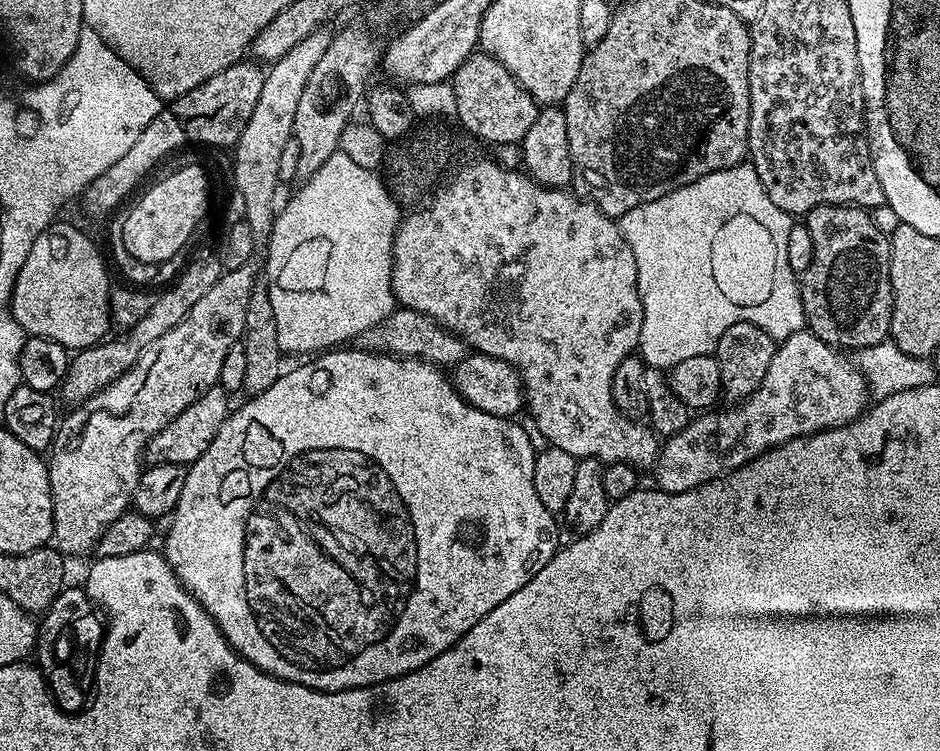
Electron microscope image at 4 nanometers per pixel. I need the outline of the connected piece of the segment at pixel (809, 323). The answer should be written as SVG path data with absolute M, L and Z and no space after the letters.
M843 204L814 206L806 213L810 238L814 238L814 258L799 277L800 297L807 331L831 348L859 350L881 344L892 331L892 283L890 282L890 238L874 226L863 208Z

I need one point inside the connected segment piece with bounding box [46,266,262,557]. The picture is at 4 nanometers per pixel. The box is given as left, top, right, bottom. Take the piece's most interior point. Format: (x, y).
(94, 470)

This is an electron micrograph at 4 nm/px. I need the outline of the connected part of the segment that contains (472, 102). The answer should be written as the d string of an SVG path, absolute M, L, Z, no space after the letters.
M473 54L458 66L450 83L458 102L455 119L470 135L488 144L519 145L523 141L526 130L534 123L538 105L502 62L487 54Z

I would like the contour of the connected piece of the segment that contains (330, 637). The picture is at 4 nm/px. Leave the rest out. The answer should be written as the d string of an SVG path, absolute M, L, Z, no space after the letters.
M337 346L319 353L315 358L305 360L308 360L305 364L300 364L289 372L287 369L281 374L278 382L270 386L270 390L264 390L262 394L245 399L245 404L237 412L236 409L229 411L226 422L222 422L222 430L218 430L218 434L214 434L214 442L206 446L206 454L202 454L202 458L198 458L188 468L182 498L178 498L178 506L170 520L172 525L166 528L162 554L168 560L168 565L172 567L176 577L184 583L186 591L216 619L216 625L239 656L244 657L269 676L277 676L279 680L289 680L291 684L316 688L320 692L341 692L347 688L365 688L371 684L384 684L387 680L393 680L402 674L410 674L426 666L426 662L450 650L450 646L457 644L475 624L482 622L482 618L486 618L486 614L490 614L494 606L502 606L502 602L506 602L510 594L518 594L518 590L522 590L522 586L526 586L526 582L530 582L530 578L534 578L534 574L538 574L538 570L542 570L542 566L546 566L546 562L554 558L561 540L556 533L557 517L550 510L546 510L546 506L542 506L542 498L538 498L538 490L534 490L534 462L537 452L531 445L523 423L516 424L520 422L507 416L486 414L470 406L470 402L466 402L458 394L456 385L446 375L445 369L430 364L426 360L385 356L383 352L365 352L359 346Z

